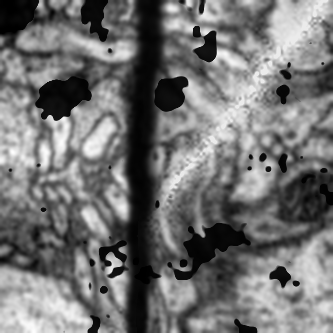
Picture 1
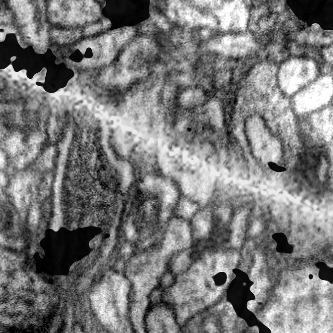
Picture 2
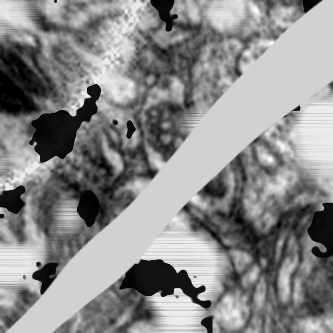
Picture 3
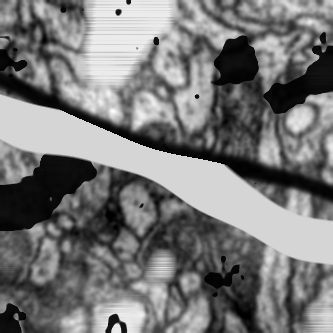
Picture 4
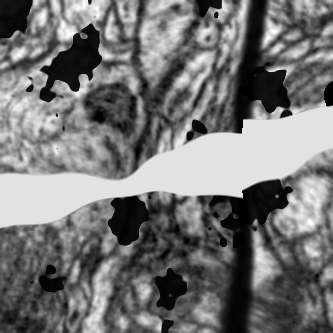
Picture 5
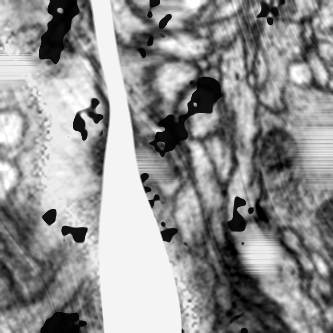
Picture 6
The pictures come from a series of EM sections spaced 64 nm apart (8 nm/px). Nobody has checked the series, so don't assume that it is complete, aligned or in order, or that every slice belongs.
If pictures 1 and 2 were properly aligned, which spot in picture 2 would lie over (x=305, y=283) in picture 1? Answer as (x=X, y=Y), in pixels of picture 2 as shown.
(x=8, y=278)

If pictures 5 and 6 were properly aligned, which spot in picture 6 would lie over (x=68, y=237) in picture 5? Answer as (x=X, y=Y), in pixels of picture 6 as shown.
(x=311, y=219)

